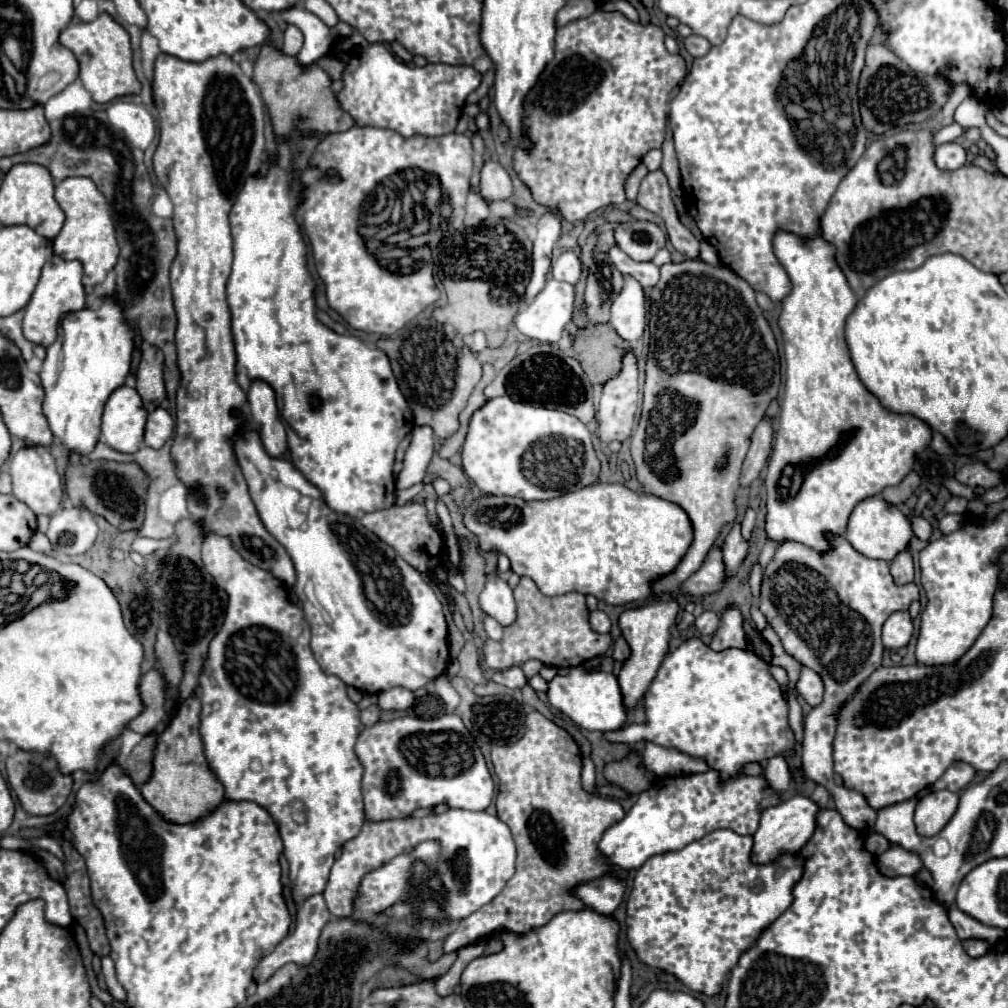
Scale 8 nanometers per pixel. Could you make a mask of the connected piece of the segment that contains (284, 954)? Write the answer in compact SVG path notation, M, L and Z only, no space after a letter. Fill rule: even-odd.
M313 895L313 897L309 897L309 899L297 909L297 925L295 925L295 931L293 931L291 935L287 935L287 937L273 949L273 953L269 953L267 957L263 957L263 959L257 963L257 967L255 967L255 971L253 971L255 983L267 981L267 979L269 979L279 967L283 967L287 961L295 963L297 967L309 967L311 961L313 961L313 957L317 955L319 935L321 935L321 929L325 927L325 923L329 921L329 917L331 917L331 915L329 915L329 909L327 909L327 905L325 905L323 895Z

